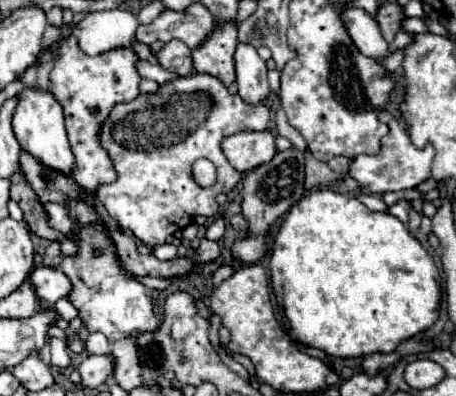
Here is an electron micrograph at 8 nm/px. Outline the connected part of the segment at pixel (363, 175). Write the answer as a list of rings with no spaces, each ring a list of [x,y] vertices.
[[[387,110],[379,112],[379,120],[389,126],[389,134],[381,138],[381,154],[377,156],[365,156],[359,154],[351,158],[349,174],[357,180],[357,184],[363,190],[369,190],[371,194],[383,194],[383,192],[401,192],[409,188],[417,188],[421,182],[431,178],[431,160],[435,156],[435,150],[431,144],[425,148],[415,148],[407,136],[405,126]]]

